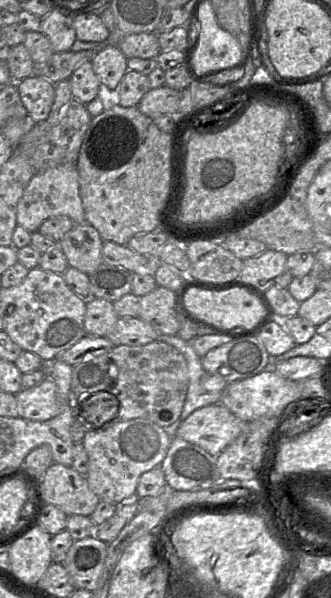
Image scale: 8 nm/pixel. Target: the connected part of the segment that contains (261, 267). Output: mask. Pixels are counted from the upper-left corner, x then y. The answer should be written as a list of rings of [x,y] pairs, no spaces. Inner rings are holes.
[[[266,249],[255,257],[243,260],[243,268],[239,277],[263,292],[271,286],[287,288],[293,276],[287,269],[286,261],[285,253]]]

